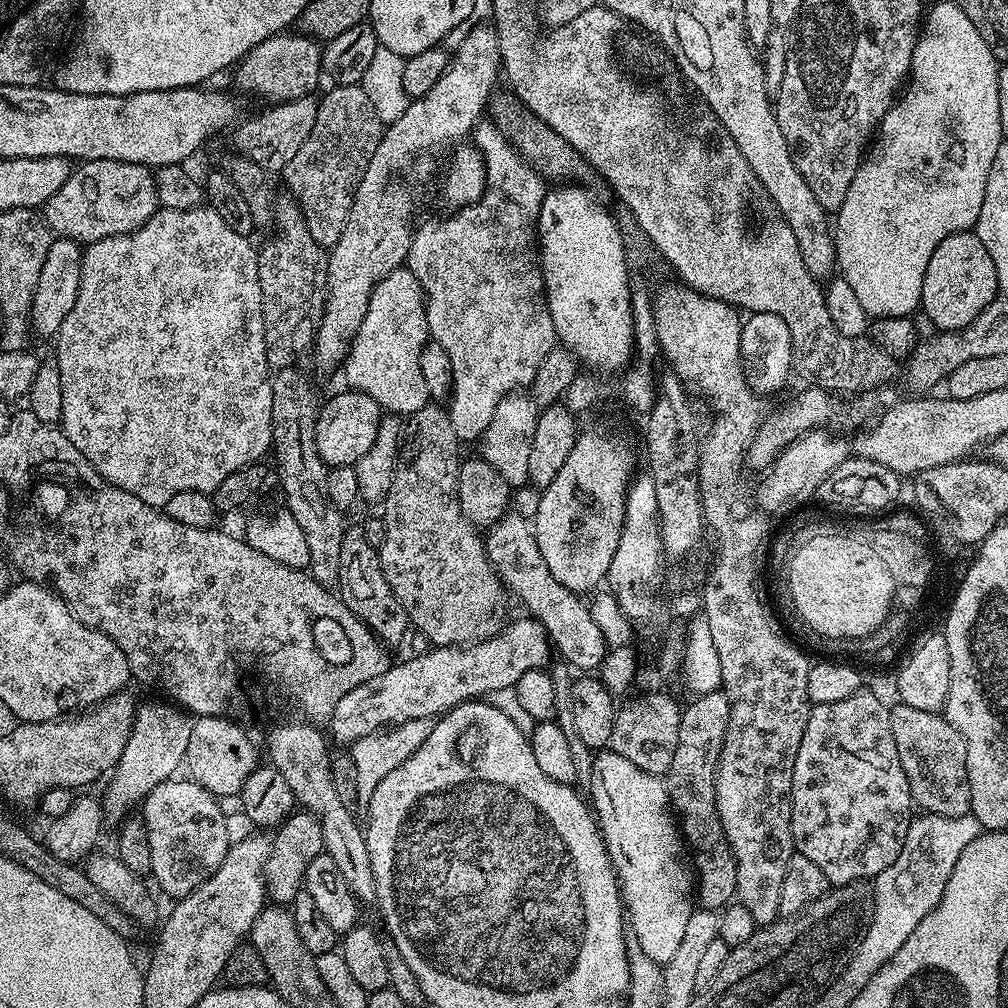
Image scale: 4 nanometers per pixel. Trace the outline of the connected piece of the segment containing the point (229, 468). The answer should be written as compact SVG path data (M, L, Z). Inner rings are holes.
M201 206L190 210L170 210L161 207L138 230L134 230L130 234L118 234L110 238L96 240L83 249L82 278L80 279L78 298L74 298L74 310L70 310L70 314L66 314L66 322L62 322L60 331L54 340L56 343L54 359L62 374L62 418L60 424L66 438L70 438L70 442L74 442L74 446L78 446L80 453L92 463L93 468L98 470L98 474L103 480L110 481L123 492L129 492L142 498L142 502L147 504L162 506L166 502L170 502L170 498L174 498L174 494L182 494L182 490L198 490L211 494L218 486L222 485L222 482L226 481L230 474L256 464L257 461L264 458L260 456L266 455L267 452L269 455L272 448L272 377L268 371L268 359L266 358L266 338L264 337L264 319L262 318L262 310L264 309L262 306L262 286L258 278L258 252L255 247L252 249L252 244L248 239L249 237L245 233L235 232L224 221L224 217L211 206Z

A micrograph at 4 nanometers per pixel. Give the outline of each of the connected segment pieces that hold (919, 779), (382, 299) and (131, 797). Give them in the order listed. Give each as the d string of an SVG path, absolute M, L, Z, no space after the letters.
M896 702L889 707L890 734L898 746L898 762L906 774L913 805L934 816L958 818L971 813L970 782L966 770L966 742L940 712L917 710Z
M407 266L395 268L390 274L386 274L386 278L382 278L382 282L378 282L378 286L374 286L366 318L362 318L358 334L348 345L348 355L342 365L342 373L348 379L347 387L374 398L374 402L378 402L385 413L411 414L430 403L420 365L420 355L430 339L424 302L424 291L420 289L418 278L414 278Z
M166 700L142 702L137 707L133 713L130 738L107 779L108 786L100 800L109 823L121 823L135 809L132 807L143 803L150 790L177 773L175 771L183 765L187 743L190 742L192 721L189 713Z

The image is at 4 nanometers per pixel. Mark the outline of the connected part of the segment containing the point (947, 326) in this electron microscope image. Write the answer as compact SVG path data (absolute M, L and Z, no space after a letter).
M975 231L955 232L950 238L942 238L938 242L938 250L930 257L930 266L926 266L926 278L922 278L922 294L920 295L920 308L928 315L928 320L942 332L953 332L959 328L965 328L990 302L996 299L1000 287L998 286L998 274L994 270L994 258L990 258L990 250L982 246L982 242L976 236Z

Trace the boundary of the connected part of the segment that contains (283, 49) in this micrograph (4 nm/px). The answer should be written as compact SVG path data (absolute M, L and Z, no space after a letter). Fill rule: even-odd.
M292 34L271 36L258 42L258 46L251 48L234 68L237 86L260 100L268 100L264 102L269 105L285 104L294 98L313 95L322 81L321 45L309 35L288 35Z

